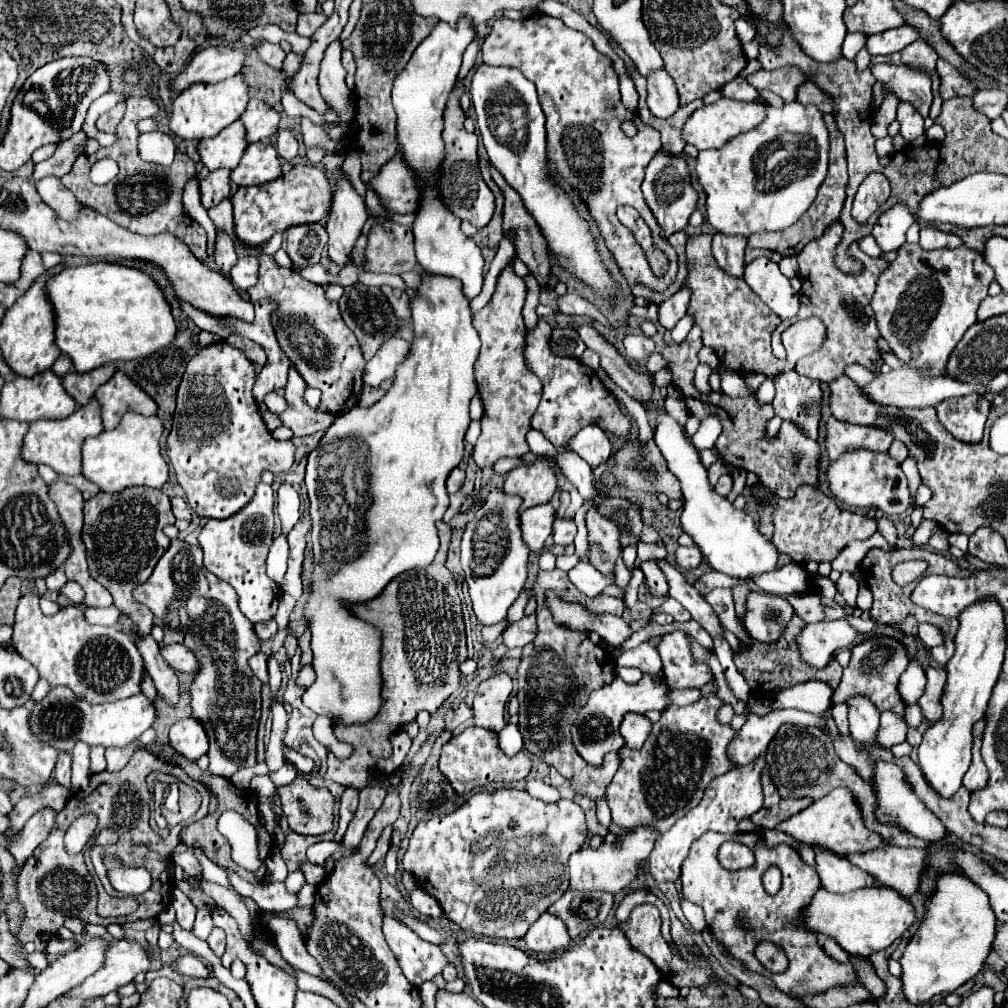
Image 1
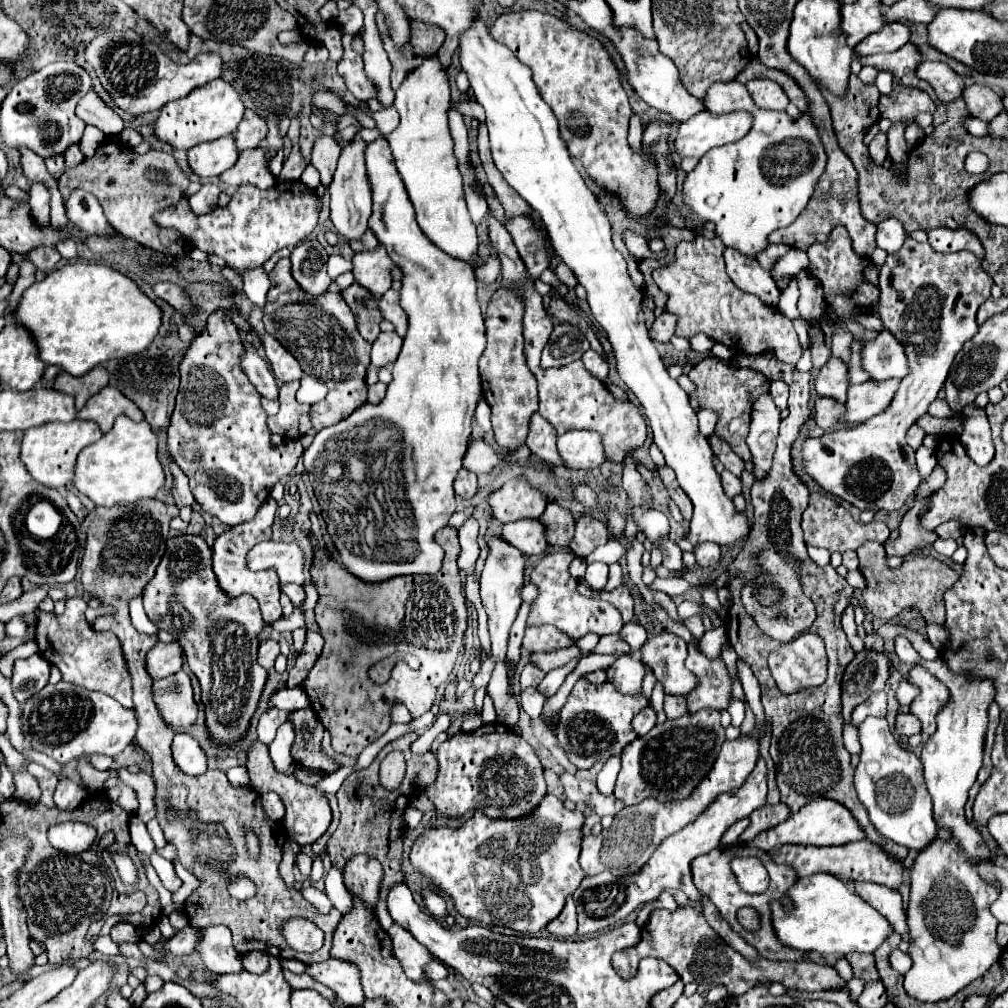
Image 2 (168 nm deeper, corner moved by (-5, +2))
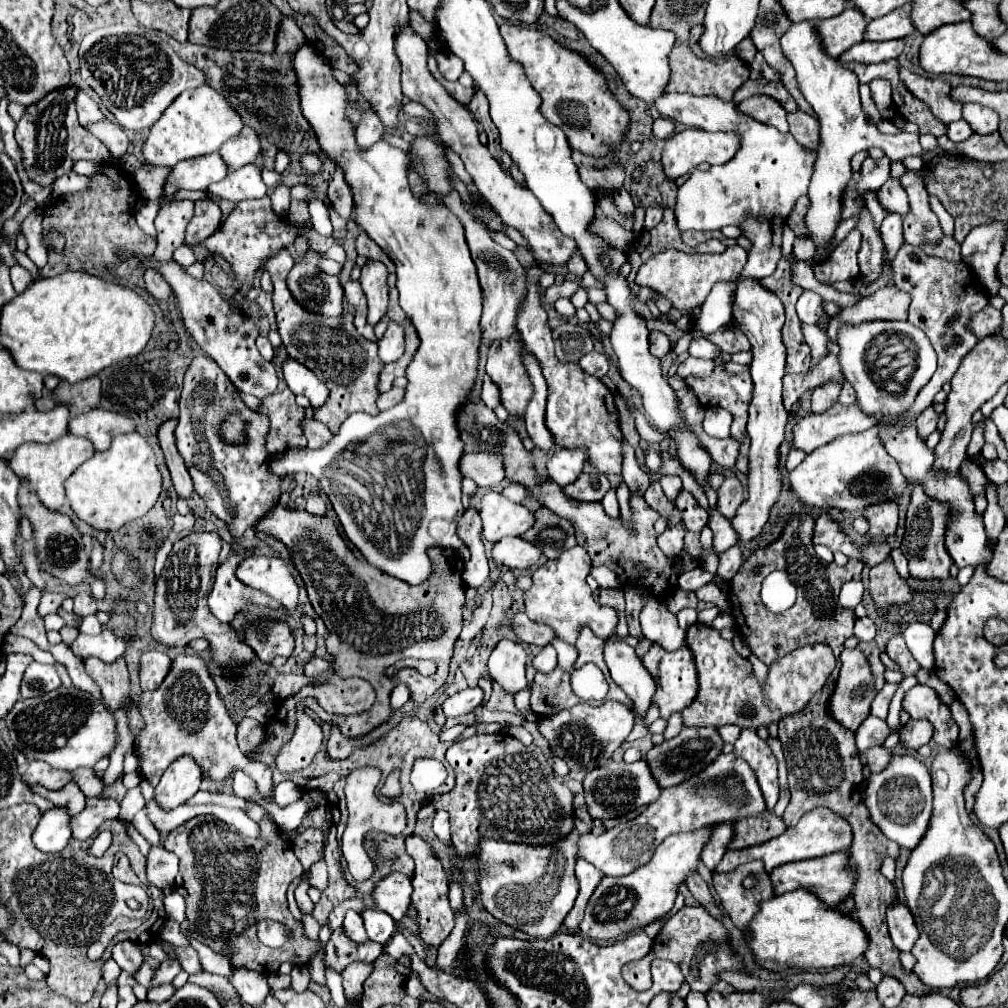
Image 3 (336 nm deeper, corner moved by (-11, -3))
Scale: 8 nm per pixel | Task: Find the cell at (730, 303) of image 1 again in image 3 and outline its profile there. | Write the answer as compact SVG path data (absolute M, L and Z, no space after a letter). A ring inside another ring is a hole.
M731 246L721 254L687 254L679 250L665 250L649 258L637 272L635 282L649 286L655 292L671 300L671 304L687 318L695 318L695 308L699 308L709 296L711 288L719 282L735 282L745 266L745 250L741 246Z

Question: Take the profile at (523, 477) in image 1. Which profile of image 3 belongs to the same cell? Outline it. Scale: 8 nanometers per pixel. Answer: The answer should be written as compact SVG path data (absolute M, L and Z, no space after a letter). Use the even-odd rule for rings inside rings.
M489 490L481 498L479 514L483 520L483 538L489 542L499 542L505 536L521 536L535 522L535 514L529 508L511 502L495 490Z

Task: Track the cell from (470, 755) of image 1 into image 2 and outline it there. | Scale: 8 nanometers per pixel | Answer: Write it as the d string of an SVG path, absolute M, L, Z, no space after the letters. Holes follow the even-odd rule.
M501 723L449 737L439 745L437 759L441 765L437 783L429 785L425 793L443 817L463 817L471 809L483 811L491 819L525 817L547 795L539 755L523 737Z

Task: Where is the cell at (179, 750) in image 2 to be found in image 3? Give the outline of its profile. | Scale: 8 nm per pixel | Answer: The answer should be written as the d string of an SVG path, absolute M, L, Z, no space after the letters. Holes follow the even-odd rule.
M177 758L161 776L155 788L155 800L163 808L175 808L191 798L201 786L201 766L189 758Z

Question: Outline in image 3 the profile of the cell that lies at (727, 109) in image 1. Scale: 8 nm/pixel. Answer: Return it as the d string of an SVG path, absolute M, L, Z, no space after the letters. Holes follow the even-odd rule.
M685 128L685 130L673 134L665 142L661 160L665 166L665 174L669 178L679 178L703 162L725 164L735 156L735 152L739 148L741 148L741 136L737 136L735 132L707 132L707 130L699 130L699 128Z

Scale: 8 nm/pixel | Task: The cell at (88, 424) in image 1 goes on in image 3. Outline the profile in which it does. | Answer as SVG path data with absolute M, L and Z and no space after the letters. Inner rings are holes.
M65 434L49 444L39 444L39 442L25 442L21 444L13 458L9 460L13 472L19 476L19 478L27 478L31 488L37 492L39 500L51 508L51 510L59 510L65 502L65 480L85 462L89 460L91 456L95 454L95 448L93 444L83 438L83 436L73 436L73 434Z

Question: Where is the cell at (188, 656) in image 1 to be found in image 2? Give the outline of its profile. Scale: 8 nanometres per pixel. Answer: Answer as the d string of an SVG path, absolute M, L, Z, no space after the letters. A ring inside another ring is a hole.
M157 643L151 653L147 653L147 673L151 675L153 681L163 679L167 675L173 675L181 669L183 659L181 659L181 647L177 643Z

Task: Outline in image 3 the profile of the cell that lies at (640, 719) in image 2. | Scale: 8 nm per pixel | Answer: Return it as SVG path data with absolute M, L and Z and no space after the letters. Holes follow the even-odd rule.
M615 638L615 642L605 642L605 662L609 666L613 682L631 698L635 714L645 720L655 694L655 682L649 670L645 670L641 658L635 654L633 646L625 640Z

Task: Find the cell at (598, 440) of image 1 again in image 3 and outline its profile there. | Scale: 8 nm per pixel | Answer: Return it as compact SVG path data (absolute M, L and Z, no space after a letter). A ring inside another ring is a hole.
M563 448L549 456L547 470L553 482L565 486L575 482L587 464L589 464L589 454L585 448Z

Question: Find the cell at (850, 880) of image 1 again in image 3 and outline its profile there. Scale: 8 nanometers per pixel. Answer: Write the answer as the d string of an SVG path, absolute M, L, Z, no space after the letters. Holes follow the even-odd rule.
M903 902L887 906L887 926L889 926L893 944L901 952L909 952L913 948L915 940L919 938L913 914L909 912L907 904L903 904Z

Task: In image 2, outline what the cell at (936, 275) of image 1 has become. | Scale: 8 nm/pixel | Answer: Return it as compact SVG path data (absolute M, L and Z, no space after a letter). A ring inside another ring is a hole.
M911 237L903 243L903 247L897 253L889 253L887 261L881 267L879 273L879 315L881 321L891 333L903 343L911 373L901 381L891 405L887 409L851 429L837 429L833 433L827 433L817 439L805 439L803 443L803 471L827 493L837 495L851 505L859 507L861 511L897 511L901 509L917 491L919 487L919 471L915 465L915 451L907 445L905 435L907 429L921 419L929 405L937 399L939 389L943 387L949 367L955 359L955 355L961 351L963 343L969 341L977 333L977 321L975 313L979 305L989 299L993 279L985 273L979 259L969 251L957 251L957 253L939 253L933 251L929 243L919 243Z

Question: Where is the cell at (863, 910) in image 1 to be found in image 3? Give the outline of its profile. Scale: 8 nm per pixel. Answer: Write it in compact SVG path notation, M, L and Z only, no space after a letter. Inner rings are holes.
M805 888L761 902L761 910L749 924L749 930L753 934L753 938L749 938L749 946L757 964L771 970L817 970L853 964L869 948L869 936L855 916L847 916L825 906Z

